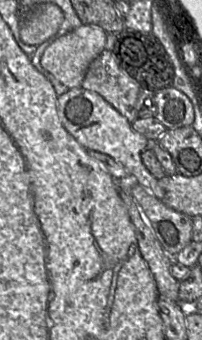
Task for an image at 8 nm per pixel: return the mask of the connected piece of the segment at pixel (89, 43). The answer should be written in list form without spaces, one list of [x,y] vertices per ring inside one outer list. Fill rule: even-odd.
[[[82,24],[53,41],[43,52],[40,63],[68,89],[80,87],[92,61],[105,50],[107,32],[95,25]]]

